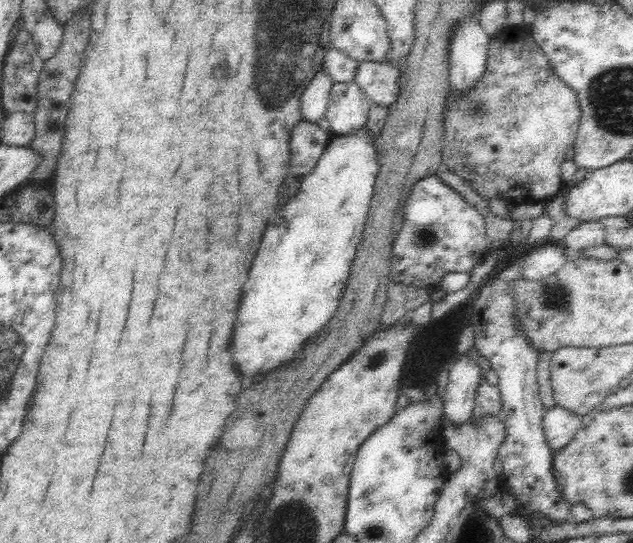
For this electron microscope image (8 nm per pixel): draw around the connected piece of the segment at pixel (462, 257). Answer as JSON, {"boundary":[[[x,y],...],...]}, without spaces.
{"boundary":[[[436,174],[426,176],[412,186],[402,211],[403,226],[392,250],[392,282],[435,289],[445,274],[470,273],[489,252],[483,216]]]}

